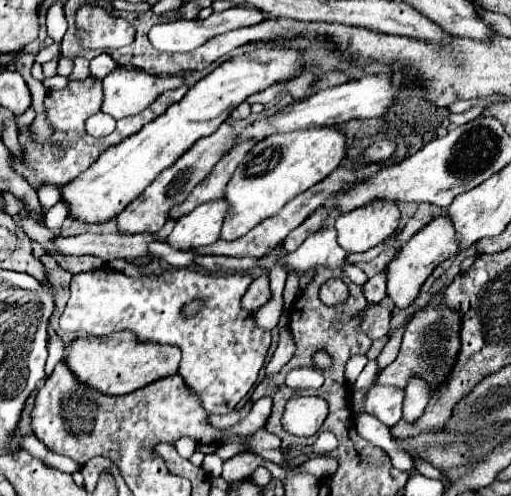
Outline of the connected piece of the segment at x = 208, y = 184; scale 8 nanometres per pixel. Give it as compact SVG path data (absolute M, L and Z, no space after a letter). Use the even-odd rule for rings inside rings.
M237 142L231 150L231 154L225 154L213 168L213 172L187 196L187 200L175 208L169 210L171 218L181 218L185 214L189 214L195 206L209 202L209 200L217 200L223 198L227 182L231 180L231 174L235 172L235 168L239 166L239 162L245 158L245 154L255 146L255 142Z

